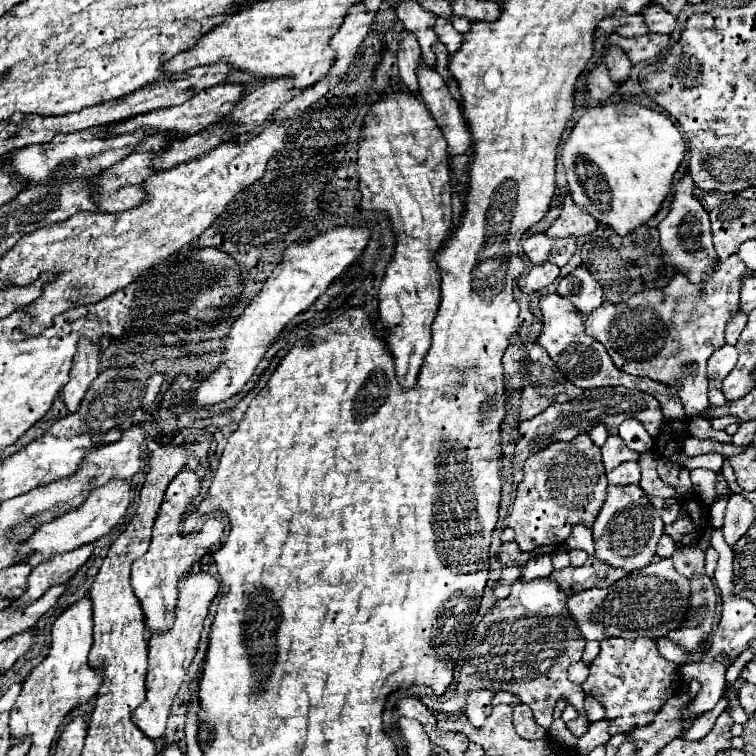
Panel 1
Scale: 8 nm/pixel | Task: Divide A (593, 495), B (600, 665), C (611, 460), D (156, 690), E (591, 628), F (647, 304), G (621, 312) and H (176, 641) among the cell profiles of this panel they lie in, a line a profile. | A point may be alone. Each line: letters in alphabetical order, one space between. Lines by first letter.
A
B
C
D H
E
F G

